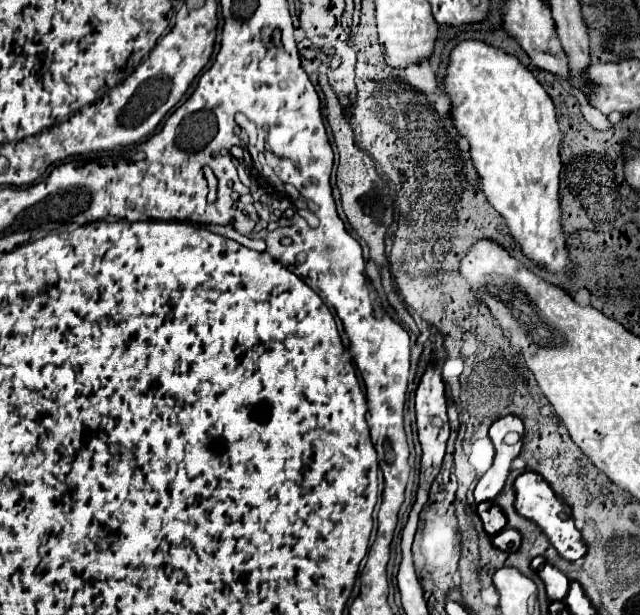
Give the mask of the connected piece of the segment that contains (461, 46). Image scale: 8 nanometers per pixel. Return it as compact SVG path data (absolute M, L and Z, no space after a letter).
M464 39L450 51L448 73L442 85L452 103L450 117L458 133L470 143L470 159L480 177L486 199L506 219L512 237L528 259L544 265L550 273L566 273L570 269L570 259L558 207L558 173L562 165L558 159L558 143L548 143L560 133L552 99L514 55L478 39Z

